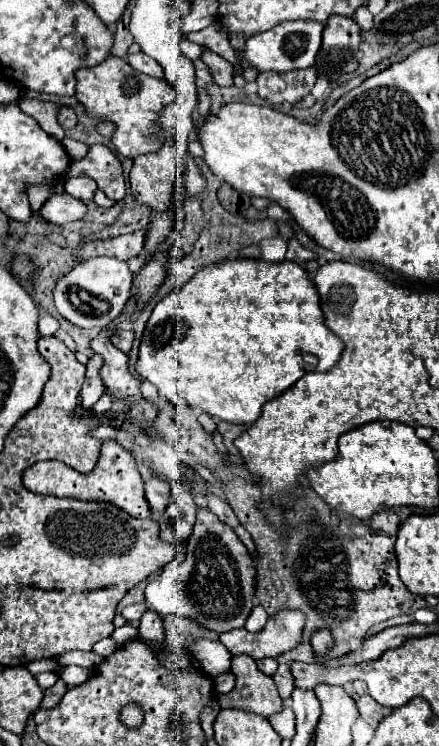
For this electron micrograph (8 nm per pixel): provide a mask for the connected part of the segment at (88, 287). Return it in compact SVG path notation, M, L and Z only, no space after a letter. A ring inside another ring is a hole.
M90 258L90 260L82 262L82 264L78 264L76 268L72 268L72 270L56 284L56 288L54 288L54 304L56 304L56 310L58 310L58 314L60 314L62 318L66 318L70 324L74 324L74 326L78 326L78 328L92 330L92 332L102 330L104 326L108 326L108 324L116 318L116 314L120 314L120 312L124 310L124 306L126 306L126 302L128 302L128 298L130 298L130 294L132 294L132 280L134 280L134 276L130 274L126 262L122 262L122 260L118 260L118 258ZM72 288L86 290L90 296L96 296L96 298L100 298L100 300L106 300L106 302L110 304L110 310L108 310L106 314L100 314L100 316L86 316L86 314L82 314L82 312L78 312L78 310L72 306L70 298L68 298Z

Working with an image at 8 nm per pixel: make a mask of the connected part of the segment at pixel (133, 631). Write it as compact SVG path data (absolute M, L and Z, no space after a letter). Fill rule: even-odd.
M126 624L126 626L122 626L122 628L116 628L110 638L114 638L120 646L122 646L122 644L128 644L128 642L132 642L132 640L138 638L138 628Z

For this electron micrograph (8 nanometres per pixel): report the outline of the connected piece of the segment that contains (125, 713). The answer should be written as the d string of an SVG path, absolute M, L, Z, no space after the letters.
M128 704L120 710L120 722L126 728L136 728L140 726L140 722L144 722L144 710L140 710L140 706L136 704Z

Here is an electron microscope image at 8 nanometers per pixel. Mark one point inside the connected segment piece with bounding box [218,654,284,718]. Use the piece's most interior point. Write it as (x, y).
(255, 691)

